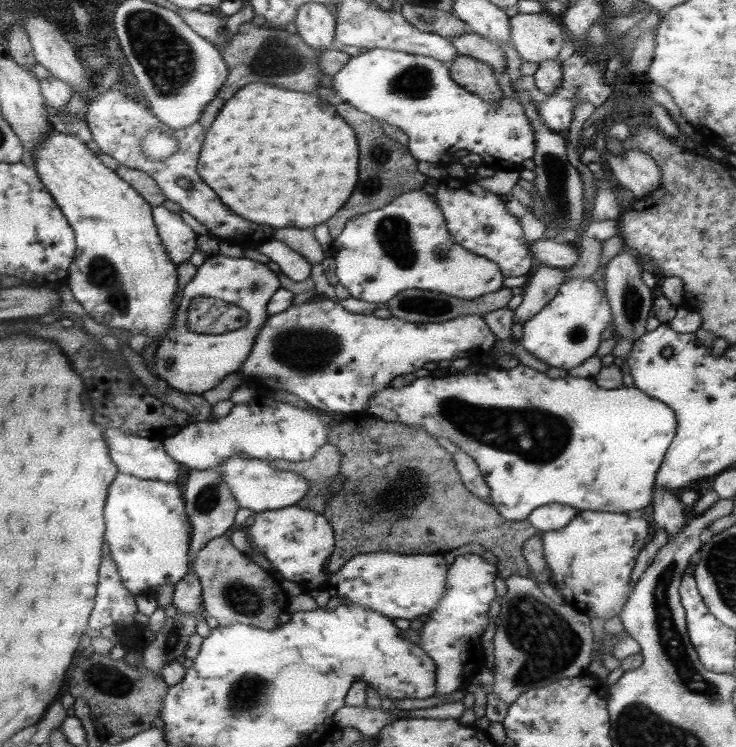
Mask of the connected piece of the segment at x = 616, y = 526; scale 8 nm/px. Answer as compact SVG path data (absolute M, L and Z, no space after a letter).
M579 511L570 524L562 529L542 533L542 538L546 560L554 570L554 586L561 592L565 604L576 605L576 610L593 613L605 621L622 612L629 598L630 576L636 557L648 543L648 522L644 518L633 518L627 513Z

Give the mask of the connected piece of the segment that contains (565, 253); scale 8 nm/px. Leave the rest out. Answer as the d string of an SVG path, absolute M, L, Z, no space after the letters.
M544 238L530 244L532 256L539 263L556 268L570 268L578 262L578 247L574 244L559 243L556 239Z

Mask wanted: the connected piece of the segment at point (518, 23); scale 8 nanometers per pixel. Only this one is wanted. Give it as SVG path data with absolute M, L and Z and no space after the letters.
M551 12L518 13L511 18L512 39L526 61L554 60L562 50L562 28Z

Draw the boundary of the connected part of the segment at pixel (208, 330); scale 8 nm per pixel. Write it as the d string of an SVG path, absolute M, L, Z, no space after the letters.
M194 298L190 310L190 329L200 334L227 334L247 328L251 314L244 308L219 298Z

